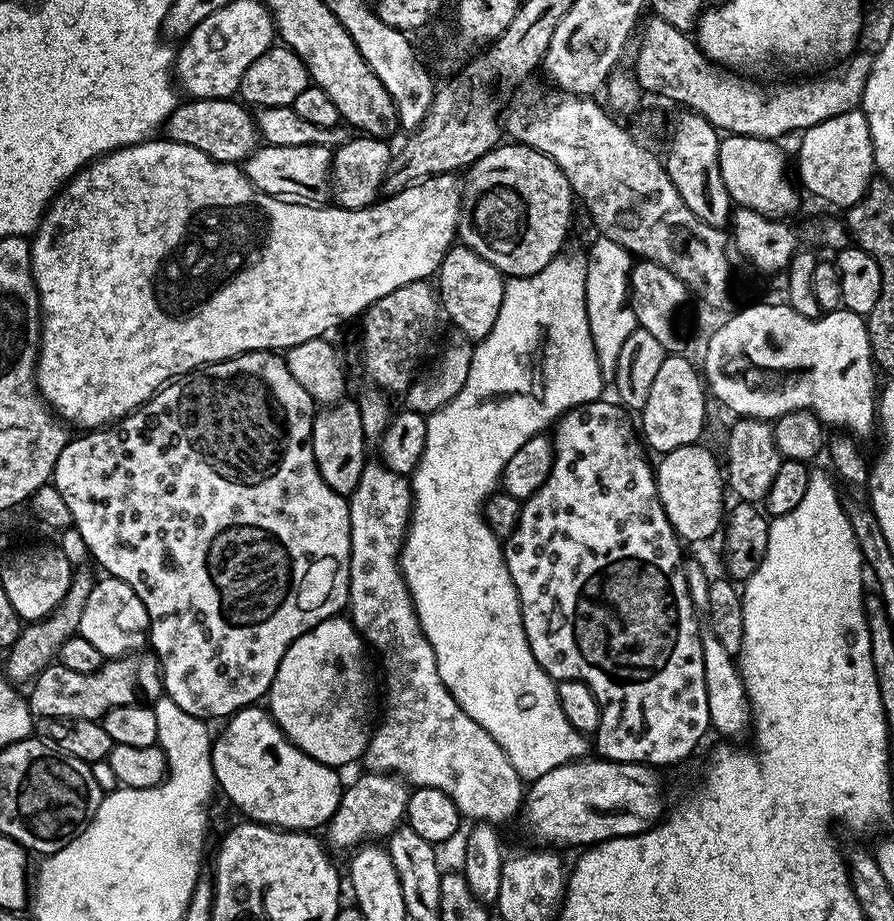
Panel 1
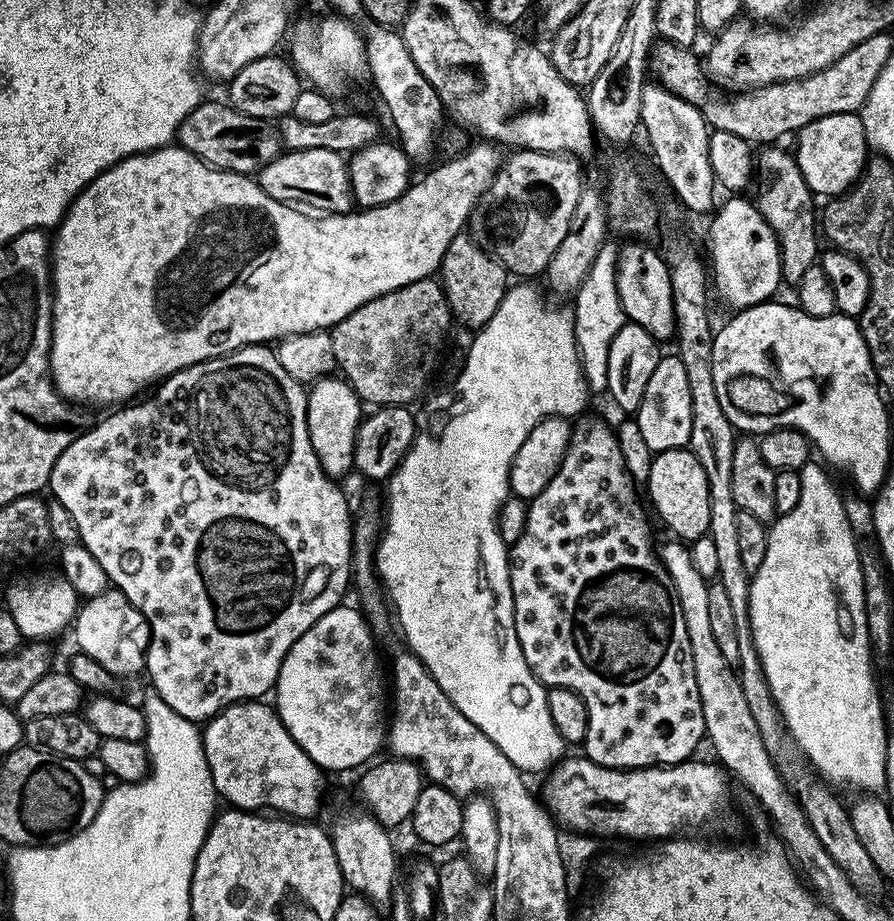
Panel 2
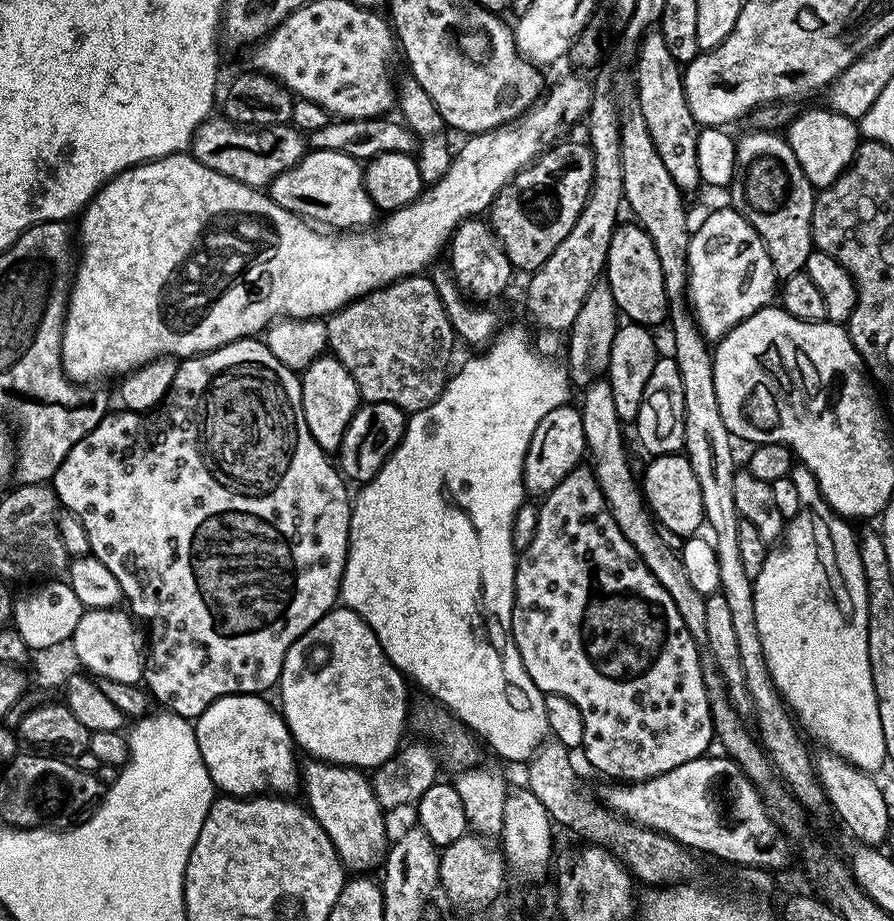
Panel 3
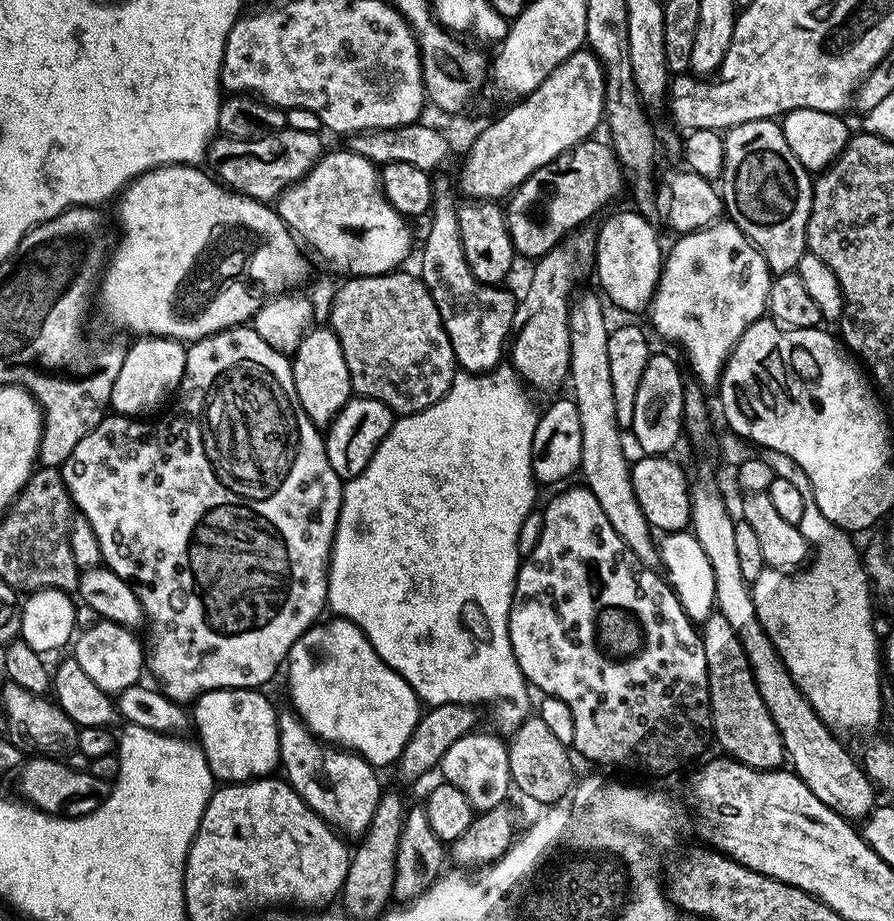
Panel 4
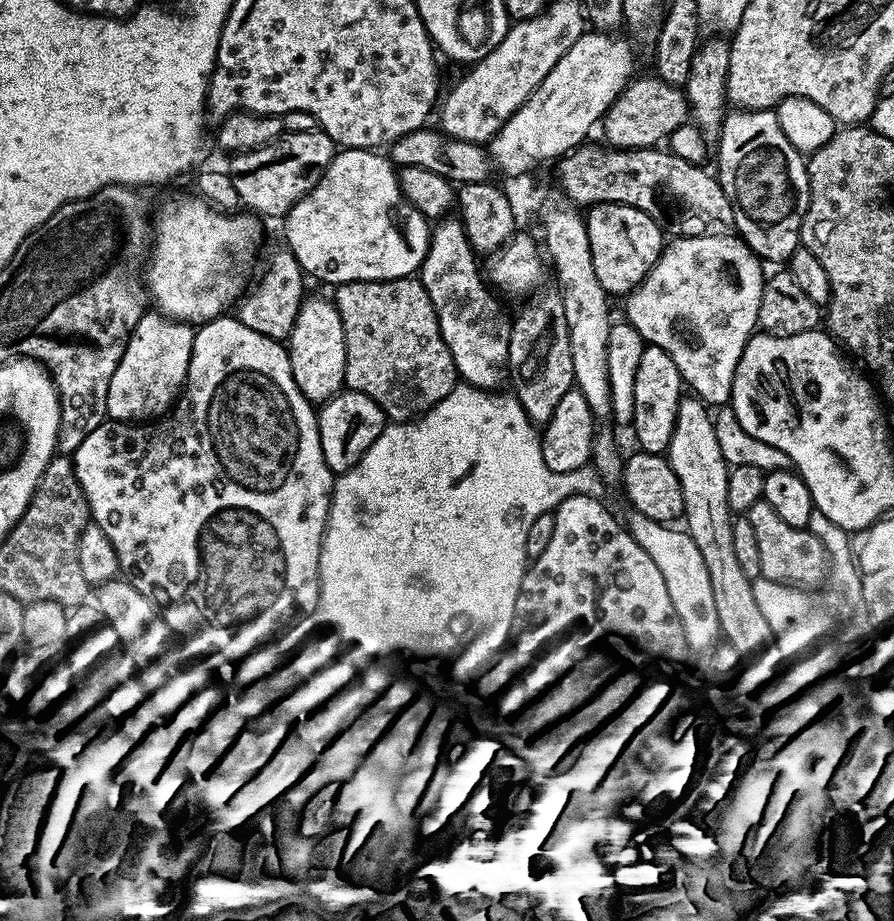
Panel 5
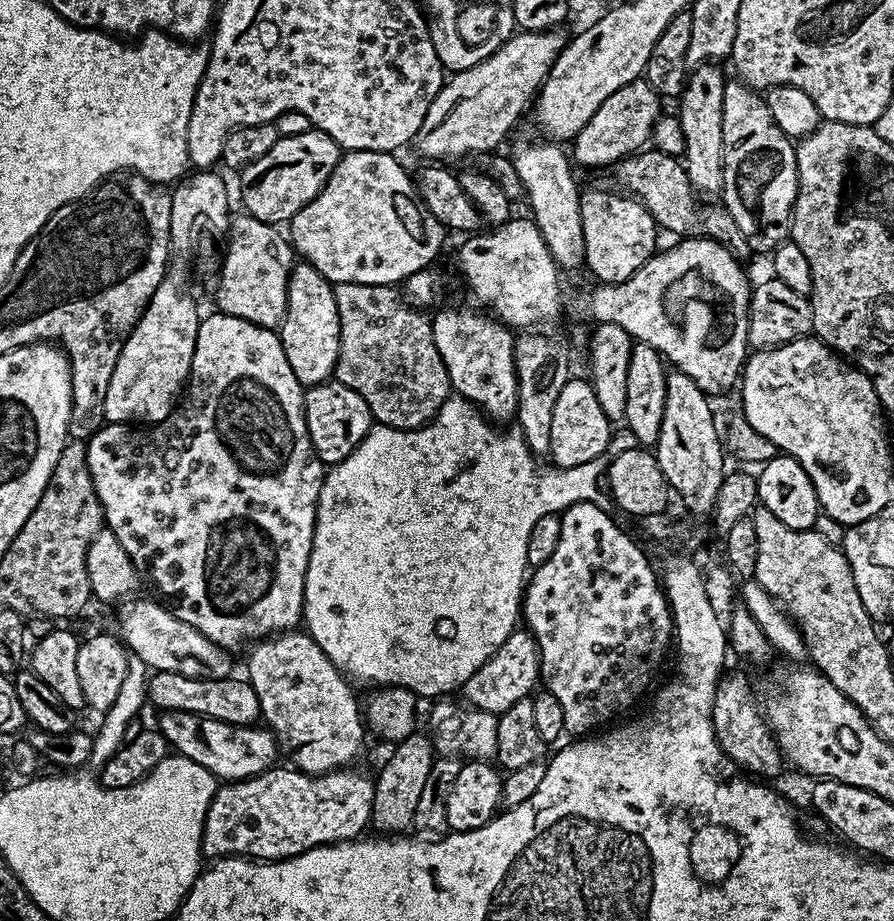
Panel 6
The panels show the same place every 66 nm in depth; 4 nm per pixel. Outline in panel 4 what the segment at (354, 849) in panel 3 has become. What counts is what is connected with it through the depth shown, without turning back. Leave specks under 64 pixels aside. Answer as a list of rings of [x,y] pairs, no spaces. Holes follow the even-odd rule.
[[[284,718],[280,720],[279,767],[282,772],[284,768],[283,775],[288,784],[302,797],[306,806],[310,806],[312,812],[322,817],[327,824],[331,824],[337,833],[343,834],[345,837],[355,836],[355,838],[364,835],[371,824],[371,819],[374,818],[374,810],[380,801],[382,789],[380,789],[380,780],[376,777],[377,769],[367,764],[356,752],[335,747],[321,740],[319,736],[313,736],[312,731],[304,724],[299,722],[291,724]]]

